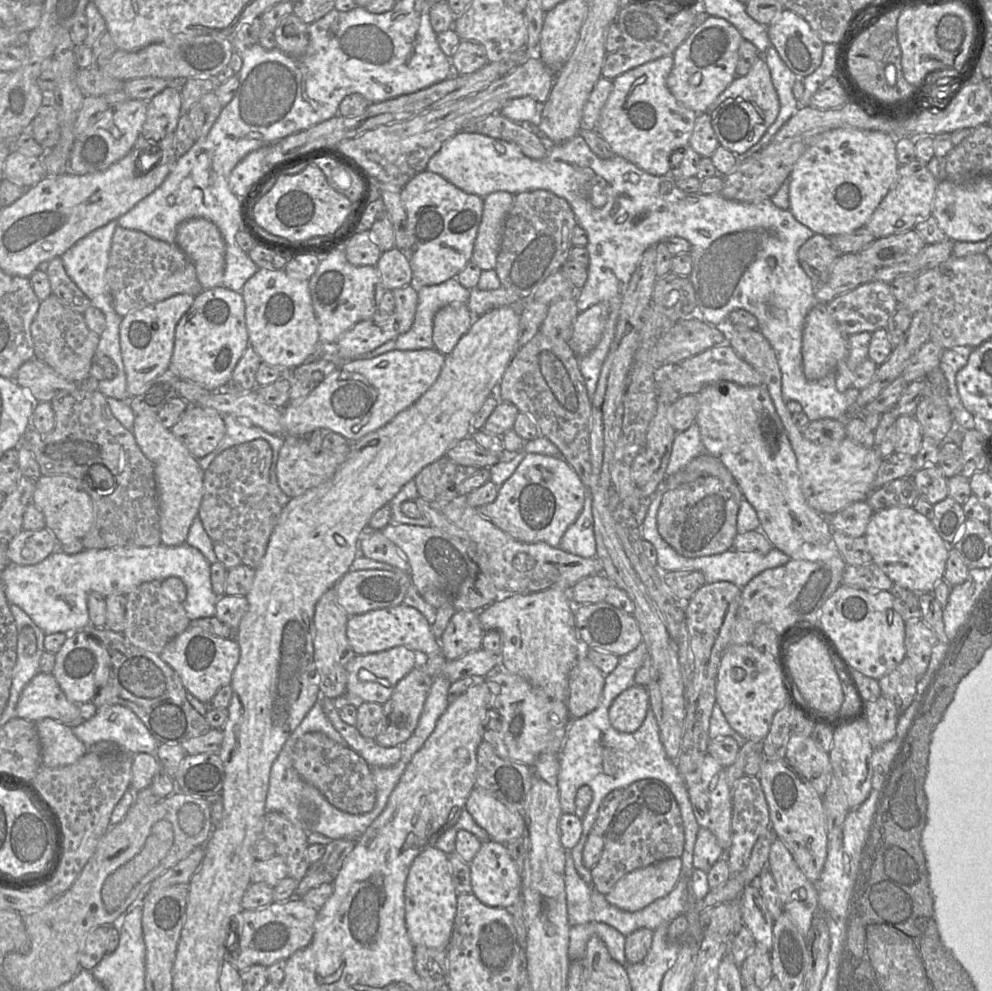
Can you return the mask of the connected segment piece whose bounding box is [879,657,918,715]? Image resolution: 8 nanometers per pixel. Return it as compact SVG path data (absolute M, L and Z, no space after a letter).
M906 657L900 664L879 679L882 696L890 700L899 715L912 703L918 675Z

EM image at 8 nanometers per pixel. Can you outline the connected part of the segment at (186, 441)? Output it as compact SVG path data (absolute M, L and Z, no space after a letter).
M190 405L170 431L199 460L218 446L226 433L226 426L216 410Z

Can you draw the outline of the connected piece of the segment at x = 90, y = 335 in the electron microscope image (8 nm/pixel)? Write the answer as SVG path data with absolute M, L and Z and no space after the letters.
M51 294L40 303L31 324L31 335L34 357L46 363L57 374L75 383L90 377L90 369L95 362L100 336L88 328L83 314L65 306L54 294Z

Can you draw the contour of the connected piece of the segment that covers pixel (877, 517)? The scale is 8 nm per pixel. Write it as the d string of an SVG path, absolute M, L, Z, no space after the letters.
M892 506L875 511L869 520L864 537L873 562L894 584L916 593L924 593L932 592L936 584L944 579L950 546L938 534L931 519L913 506Z

